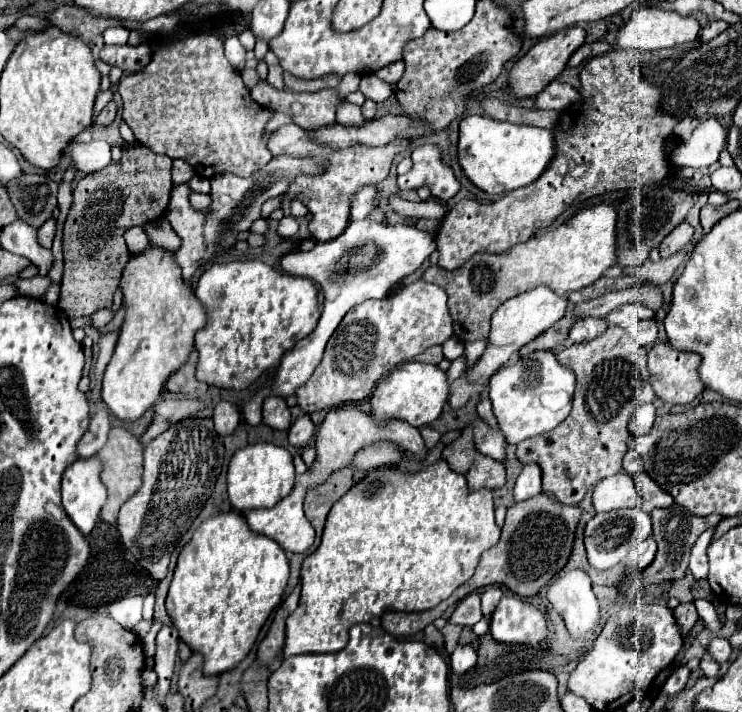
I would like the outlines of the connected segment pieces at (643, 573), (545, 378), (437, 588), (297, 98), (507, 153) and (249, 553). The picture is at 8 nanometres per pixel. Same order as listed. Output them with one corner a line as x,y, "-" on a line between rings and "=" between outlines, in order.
668,506
668,508
654,508
650,512
652,516
652,528
654,528
654,538
658,542
658,552
656,552
656,558
650,566
646,566
646,570
630,570
628,574
630,576
636,576
636,578
642,578
642,582
646,584
662,584
662,582
668,582
668,580
680,580
684,578
686,570
688,570
688,558
690,558
690,550
694,546
694,542
698,540
698,536
712,528
712,526
718,526
718,522
724,518
720,514
712,514
712,516
694,516
690,512
686,512
682,506
=
536,350
526,358
518,356
494,372
490,378
490,400
508,444
518,444
558,426
572,410
574,384
574,372
558,362
554,350
=
446,460
436,462
434,466
428,466
416,474
408,474
408,472
400,472
396,468
378,468
372,470
362,482
358,482
356,486
352,486
330,510
328,518
326,518
326,526
324,526
324,534
322,534
322,542
320,546
304,560
302,564
302,596
300,596
300,604
298,608
288,616
286,620
286,642
282,648
282,660
296,656
296,654
324,654
324,652
338,652
346,646
348,642
348,630
350,626
358,624
358,622
370,622
370,618
374,616
382,616
388,610
394,612
422,612
422,610
430,610
434,606
438,606
442,600
446,600
458,586
462,586
462,582
466,582
474,570
476,564
482,556
484,550
492,548
496,542
500,540
500,528
494,522
494,506
492,506
492,492
482,488
478,492
470,492
466,478
462,474
456,474
454,470
450,470
450,466
446,464
=
266,81
257,84
251,96
262,106
264,102
273,111
292,116
294,124
298,124
304,130
314,130
320,126
334,124
338,102
344,102
338,90
320,90
314,94
300,94
290,90
276,90
=
466,116
460,122
458,164
466,178
488,194
502,194
534,182
554,156
554,136
546,128
498,122
488,116
=
222,512
210,516
198,526
192,540
182,548
178,556
174,578
166,598
166,608
176,630
180,632
180,640
184,640
194,652
200,652
204,656
206,676
222,674
246,658
270,612
282,602
288,574
288,558
282,546
278,546
278,542
274,542
272,538
254,534
246,526
246,518
242,512

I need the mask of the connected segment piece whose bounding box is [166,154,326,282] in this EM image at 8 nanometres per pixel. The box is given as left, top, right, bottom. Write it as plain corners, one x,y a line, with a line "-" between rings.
282,154
278,158
272,158
266,166
262,166
258,172
254,172
248,178
242,178
236,174
216,174
214,178
210,178
212,202
210,202
208,210
192,208
188,202
190,188
186,184
176,186
172,190
166,216
168,216
174,232
180,234
180,240
182,240
182,246
174,254
174,258
182,268
184,280
188,282
190,276
196,272
196,268
206,264
212,256
216,256
222,250
232,248
238,242
236,234
248,232
252,222
260,218
262,204
268,198
282,196
286,192
286,186
290,186
290,182
294,180
294,176
298,176
298,174
318,176
318,174
322,174
322,170
326,170
326,162
318,162
316,158
290,158
290,154

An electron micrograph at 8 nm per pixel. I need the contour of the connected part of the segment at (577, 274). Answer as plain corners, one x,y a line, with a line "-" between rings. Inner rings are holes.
608,204
586,208
572,216
568,224
558,226
554,232
530,238
524,244
502,254
474,254
458,270
442,270
440,266
426,268
422,280
438,284
448,294
448,308
454,320
454,336
460,342
484,340
490,330
494,310
526,290
550,286
556,294
568,294
596,282
616,260
616,210

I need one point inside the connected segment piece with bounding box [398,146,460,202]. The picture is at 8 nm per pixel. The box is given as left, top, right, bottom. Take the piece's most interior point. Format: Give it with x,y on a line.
428,168

